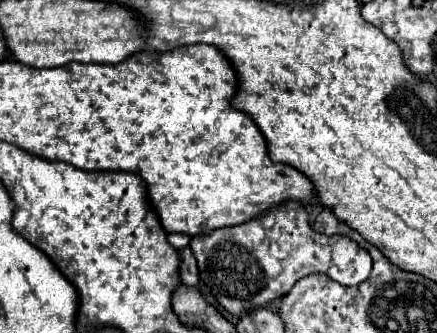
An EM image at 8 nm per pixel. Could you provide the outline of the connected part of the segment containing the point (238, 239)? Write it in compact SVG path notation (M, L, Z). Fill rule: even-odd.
M288 202L240 226L194 236L190 248L198 260L202 282L232 316L242 316L282 298L294 282L314 272L324 272L344 286L356 286L372 270L370 254L352 238L314 232L304 206L298 202Z

